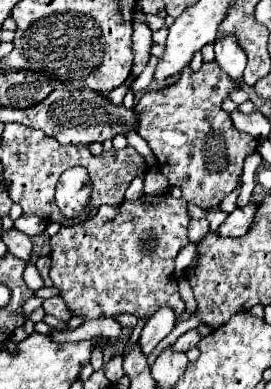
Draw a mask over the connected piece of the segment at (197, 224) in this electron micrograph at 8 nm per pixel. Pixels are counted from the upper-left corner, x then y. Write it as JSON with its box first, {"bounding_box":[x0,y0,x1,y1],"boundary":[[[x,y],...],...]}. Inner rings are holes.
{"bounding_box":[188,219,210,244],"boundary":[[[191,219],[188,225],[188,239],[190,243],[198,244],[209,231],[210,224],[207,219]]]}

